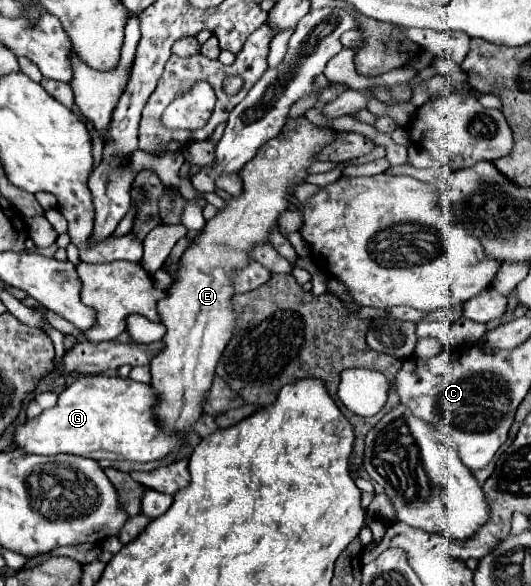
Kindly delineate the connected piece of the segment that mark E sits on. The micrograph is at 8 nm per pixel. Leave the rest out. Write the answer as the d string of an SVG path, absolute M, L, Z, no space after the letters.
M306 117L288 119L282 135L262 147L240 171L244 193L228 199L226 209L218 211L216 217L206 223L192 247L182 255L168 297L158 303L158 313L168 329L162 339L166 351L156 355L150 363L152 387L160 395L154 411L160 423L170 431L186 433L202 413L202 401L206 391L210 391L218 355L224 351L234 329L234 315L230 315L230 299L234 297L230 283L232 271L250 261L252 245L268 243L268 233L278 223L278 215L288 209L286 193L294 195L296 185L304 183L308 175L306 169L316 159L316 151L330 143L336 133L334 129L312 125Z

